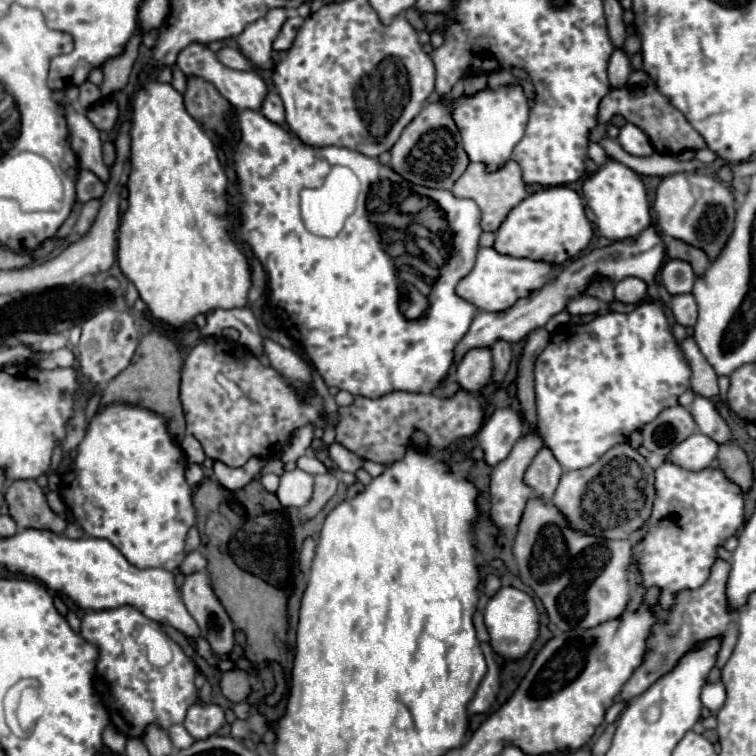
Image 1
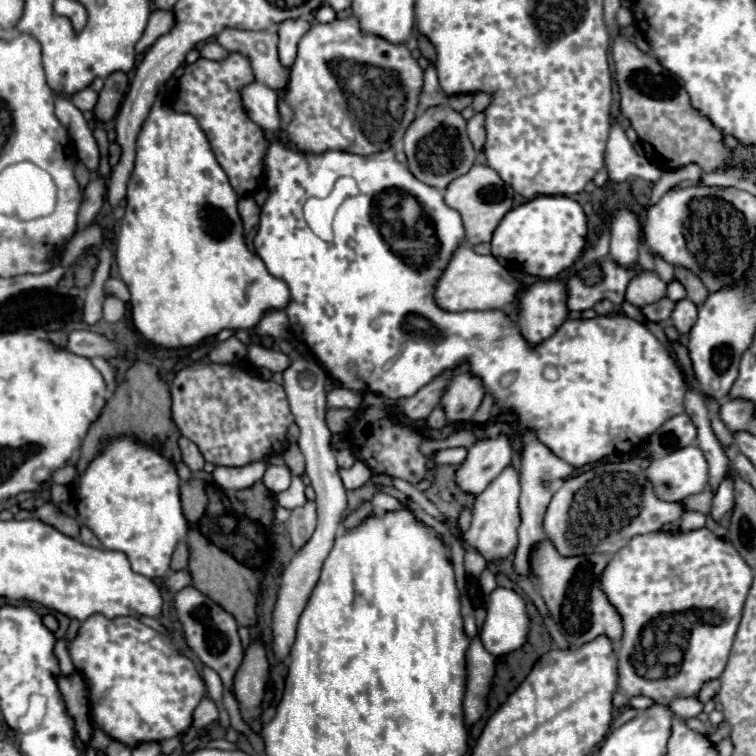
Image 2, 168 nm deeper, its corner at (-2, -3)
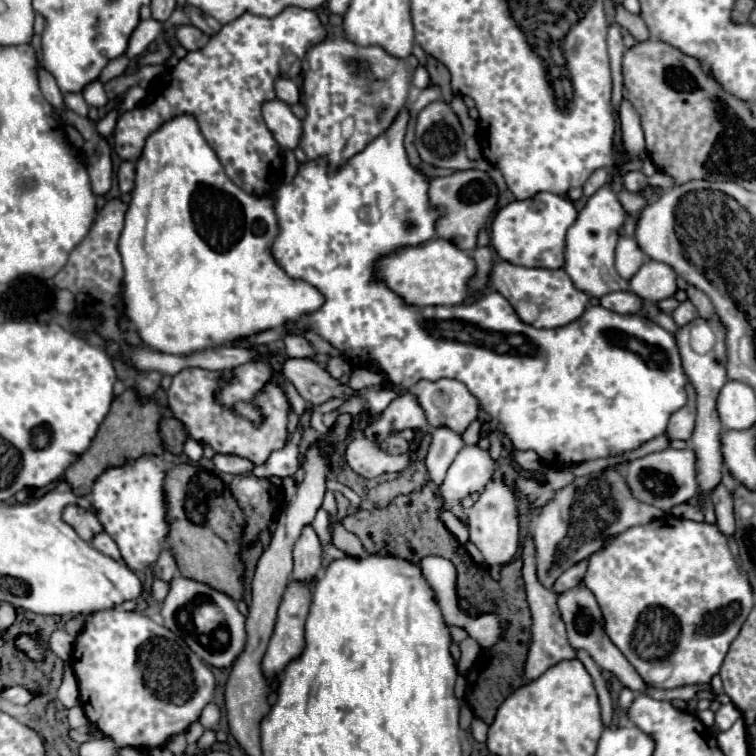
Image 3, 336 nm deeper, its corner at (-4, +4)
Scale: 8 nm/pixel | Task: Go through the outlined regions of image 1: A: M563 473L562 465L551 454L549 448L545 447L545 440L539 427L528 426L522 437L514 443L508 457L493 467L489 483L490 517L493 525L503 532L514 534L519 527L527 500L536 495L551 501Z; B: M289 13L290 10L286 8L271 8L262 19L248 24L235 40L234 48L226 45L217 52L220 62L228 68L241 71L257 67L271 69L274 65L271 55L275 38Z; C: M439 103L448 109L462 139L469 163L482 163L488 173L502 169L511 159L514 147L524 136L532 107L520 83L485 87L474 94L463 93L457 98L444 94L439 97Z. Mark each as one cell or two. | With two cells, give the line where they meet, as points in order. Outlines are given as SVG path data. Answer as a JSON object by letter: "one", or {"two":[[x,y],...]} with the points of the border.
{"A":{"two":[[545,447],[533,458],[524,473],[524,480],[533,490],[534,494]]},"B":{"two":[[237,45],[237,48],[254,67]]},"C":"one"}

